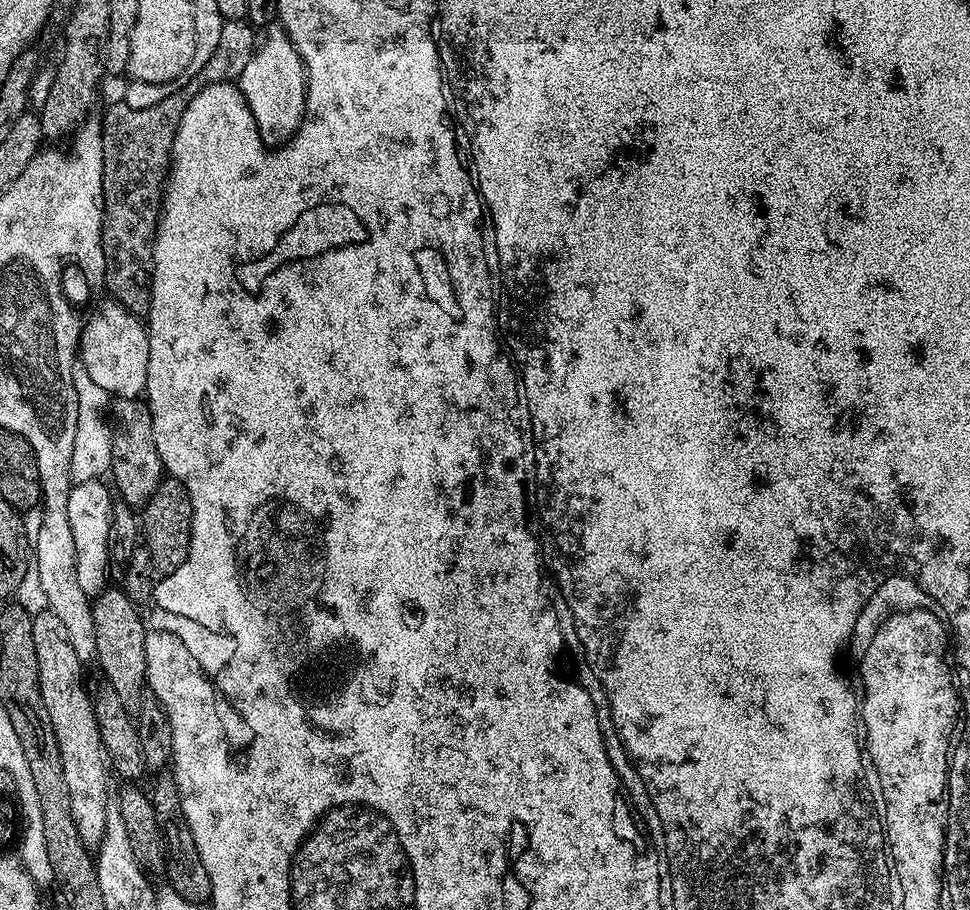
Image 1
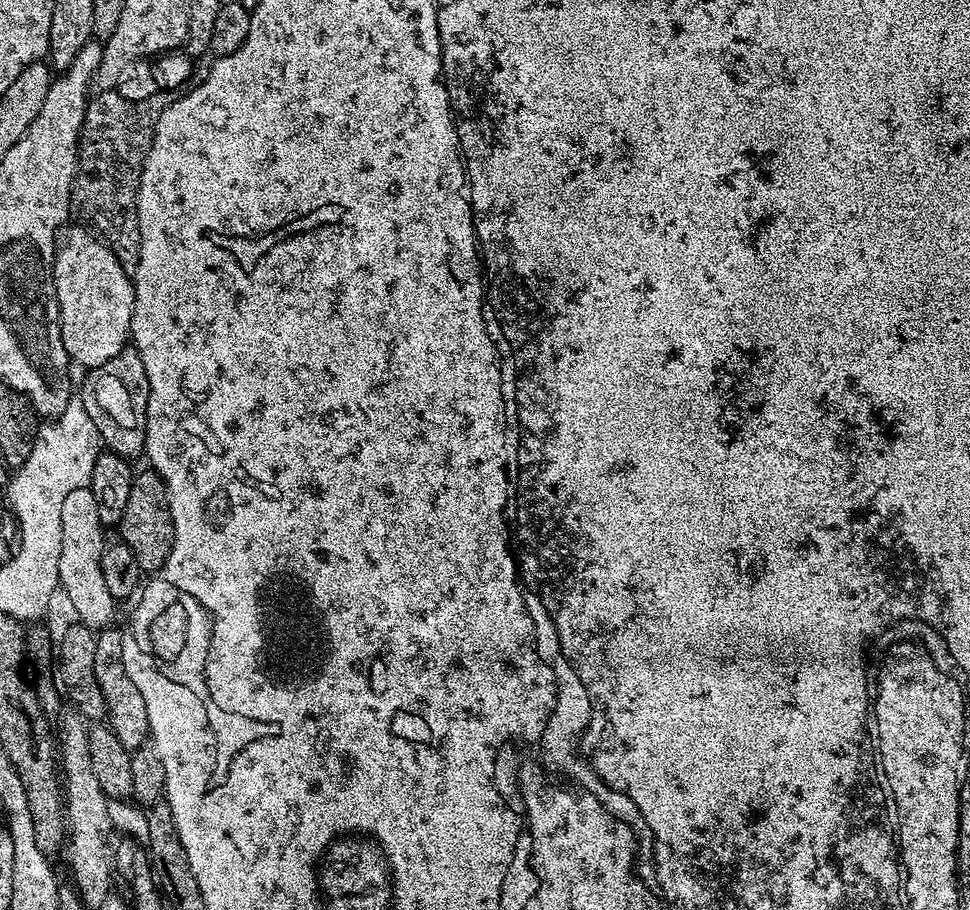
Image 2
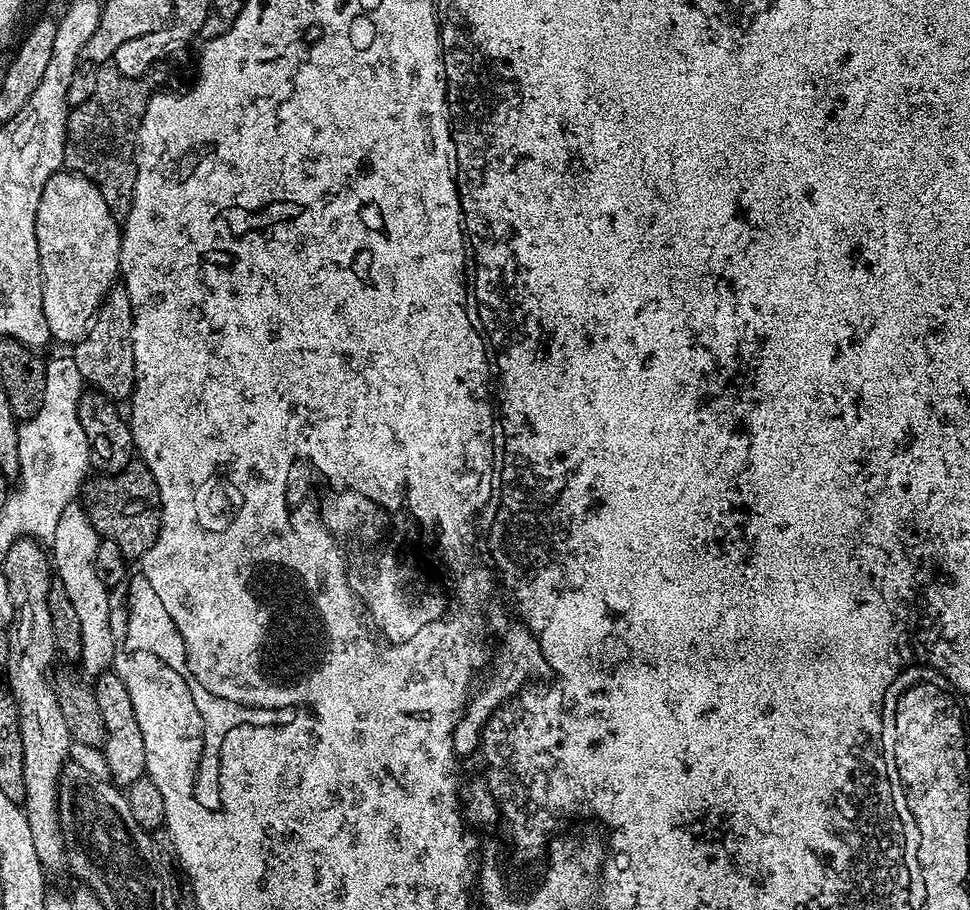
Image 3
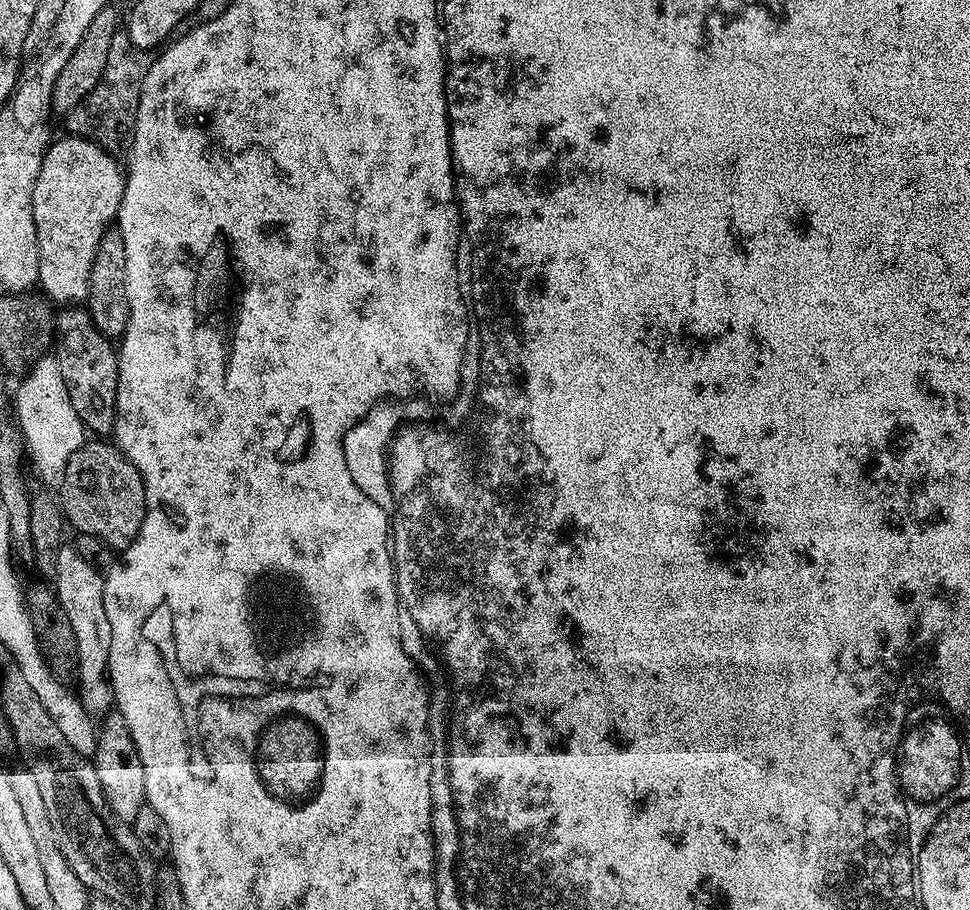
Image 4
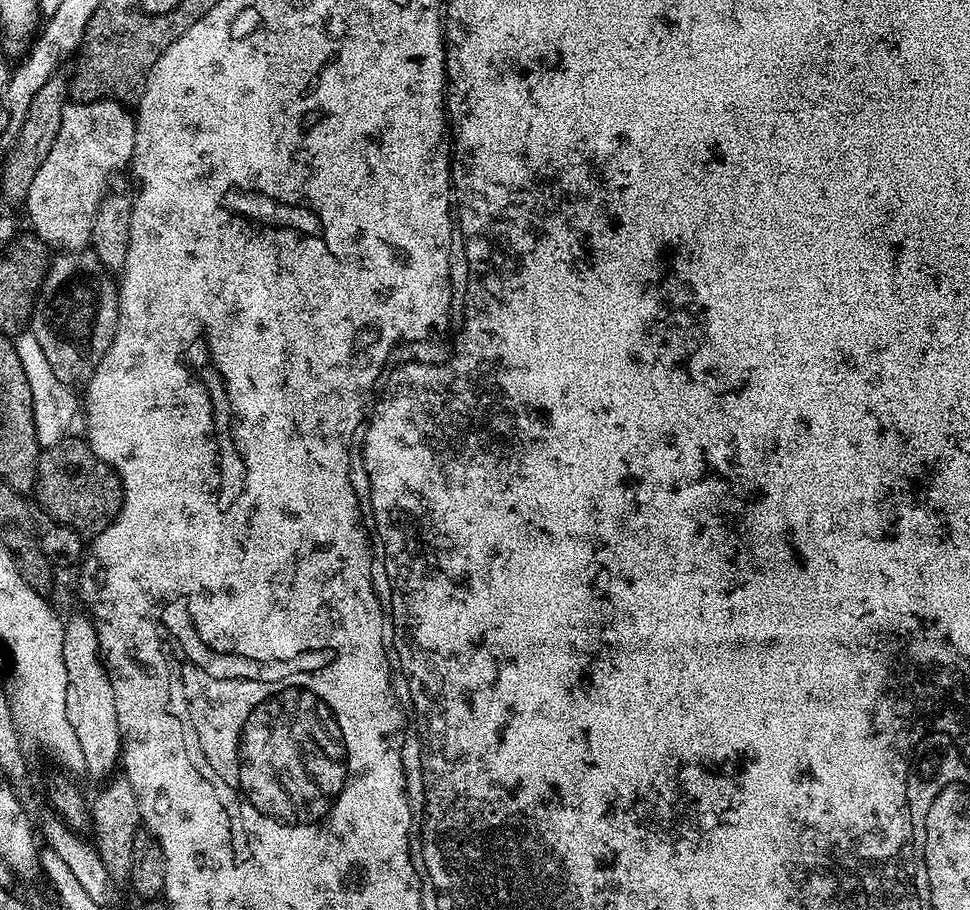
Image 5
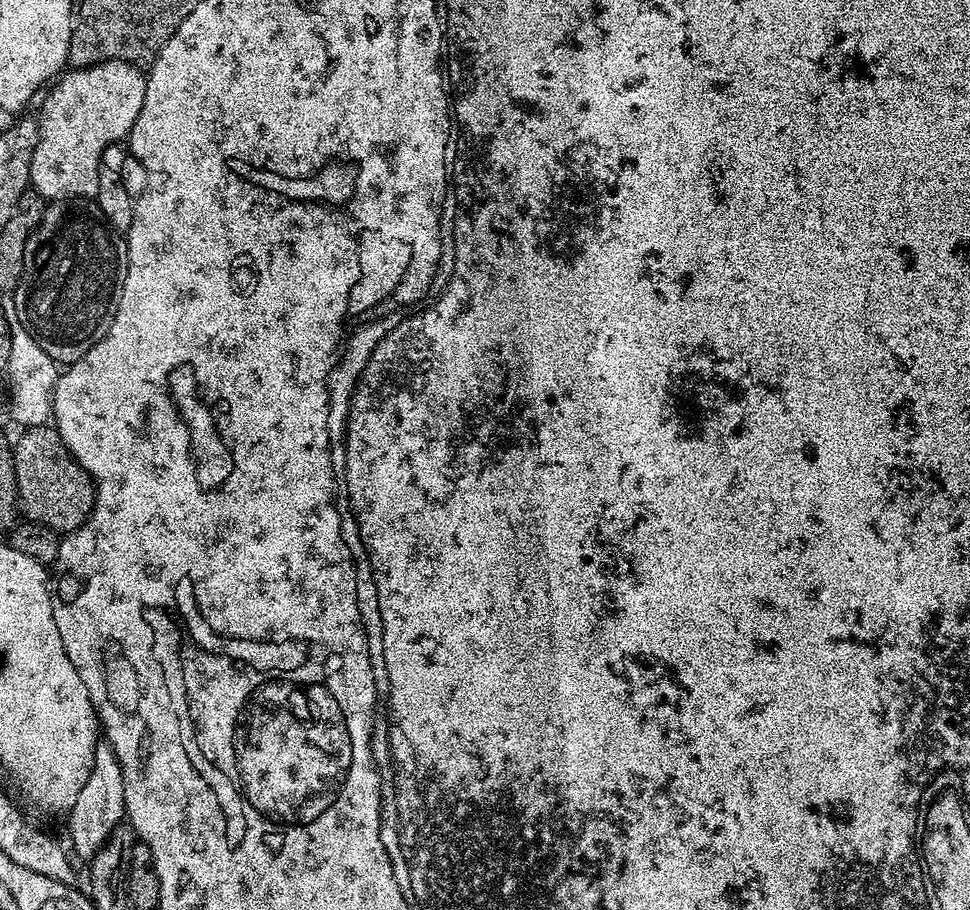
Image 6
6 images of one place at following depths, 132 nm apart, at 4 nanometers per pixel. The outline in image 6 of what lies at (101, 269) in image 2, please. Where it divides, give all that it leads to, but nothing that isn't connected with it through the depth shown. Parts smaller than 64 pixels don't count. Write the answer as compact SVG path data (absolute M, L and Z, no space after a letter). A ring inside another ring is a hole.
M104 60L89 68L65 71L47 92L48 97L40 108L40 116L38 115L38 146L34 146L34 158L30 162L31 191L38 193L45 202L75 201L80 198L76 196L95 197L98 190L98 162L102 158L102 150L106 150L106 146L111 144L121 143L131 132L138 118L138 110L142 110L142 102L146 98L145 73L137 65L128 64L124 60Z

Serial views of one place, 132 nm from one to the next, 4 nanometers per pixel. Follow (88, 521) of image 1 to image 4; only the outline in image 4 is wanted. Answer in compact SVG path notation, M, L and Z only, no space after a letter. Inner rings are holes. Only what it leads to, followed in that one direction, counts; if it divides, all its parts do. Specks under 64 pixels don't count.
M65 546L56 555L56 574L54 577L56 596L60 599L62 610L74 626L76 639L75 679L80 679L78 700L84 706L85 713L104 714L113 707L112 683L108 681L108 651L110 650L110 621L106 618L104 605L104 576L86 558L76 553L75 547Z

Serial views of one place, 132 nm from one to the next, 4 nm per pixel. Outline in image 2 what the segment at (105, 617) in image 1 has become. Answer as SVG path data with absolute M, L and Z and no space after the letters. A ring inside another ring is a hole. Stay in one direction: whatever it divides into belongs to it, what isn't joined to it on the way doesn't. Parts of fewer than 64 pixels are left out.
M116 626L99 629L94 646L94 678L98 678L98 686L102 686L102 698L106 698L108 727L118 742L122 742L122 746L135 750L145 747L150 740L146 698L142 698L142 693L138 691L138 686L134 686L130 674L126 674L126 662L122 662L122 642L126 636L121 629L120 632Z

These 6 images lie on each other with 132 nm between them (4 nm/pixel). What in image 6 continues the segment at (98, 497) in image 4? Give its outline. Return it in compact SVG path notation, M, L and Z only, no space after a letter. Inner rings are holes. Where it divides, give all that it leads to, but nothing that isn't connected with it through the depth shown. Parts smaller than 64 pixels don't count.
M41 426L21 431L21 436L14 440L14 470L16 471L16 495L19 507L29 521L42 526L50 526L54 531L67 534L80 528L90 518L96 501L96 483L92 481L86 469L70 454L62 442L59 432L52 426Z

